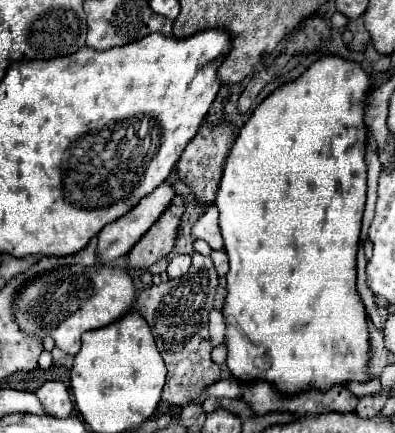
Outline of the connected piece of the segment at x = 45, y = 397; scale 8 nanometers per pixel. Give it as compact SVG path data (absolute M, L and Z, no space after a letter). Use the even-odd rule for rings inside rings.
M47 381L43 383L35 395L39 397L39 401L43 403L45 411L51 417L69 417L75 413L75 407L71 403L69 391L61 381Z

